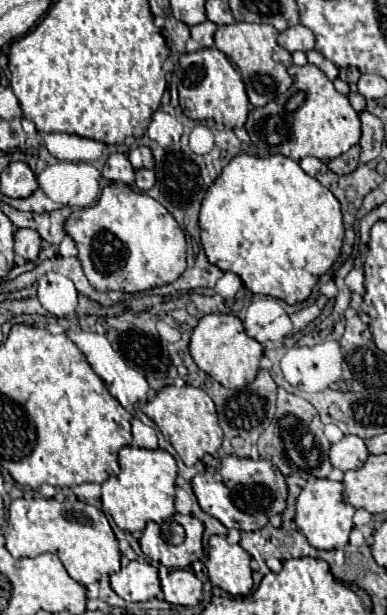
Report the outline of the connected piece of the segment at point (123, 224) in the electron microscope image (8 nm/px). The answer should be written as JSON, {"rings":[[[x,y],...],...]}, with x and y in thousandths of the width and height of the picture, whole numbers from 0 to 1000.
{"rings":[[[315,298],[269,304],[258,324],[243,333],[186,343],[186,350],[165,363],[165,376],[196,395],[202,421],[217,434],[217,444],[238,467],[253,473],[377,473],[455,457],[481,434],[481,389],[455,356],[403,324],[382,320],[377,314],[346,314],[331,301]]]}

